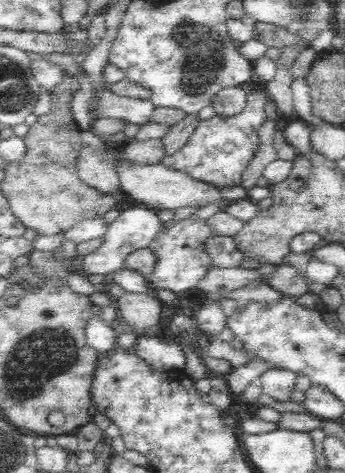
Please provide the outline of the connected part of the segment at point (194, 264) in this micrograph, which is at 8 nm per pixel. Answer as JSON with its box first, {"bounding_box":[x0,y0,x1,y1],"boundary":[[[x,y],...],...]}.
{"bounding_box":[148,218,215,295],"boundary":[[[185,218],[179,222],[173,222],[164,232],[157,233],[157,237],[149,243],[149,248],[157,256],[157,265],[153,267],[153,273],[148,278],[149,287],[154,295],[157,291],[168,289],[173,294],[185,293],[201,287],[204,275],[212,266],[210,257],[203,249],[204,241],[209,236],[215,236],[205,220]]]}

